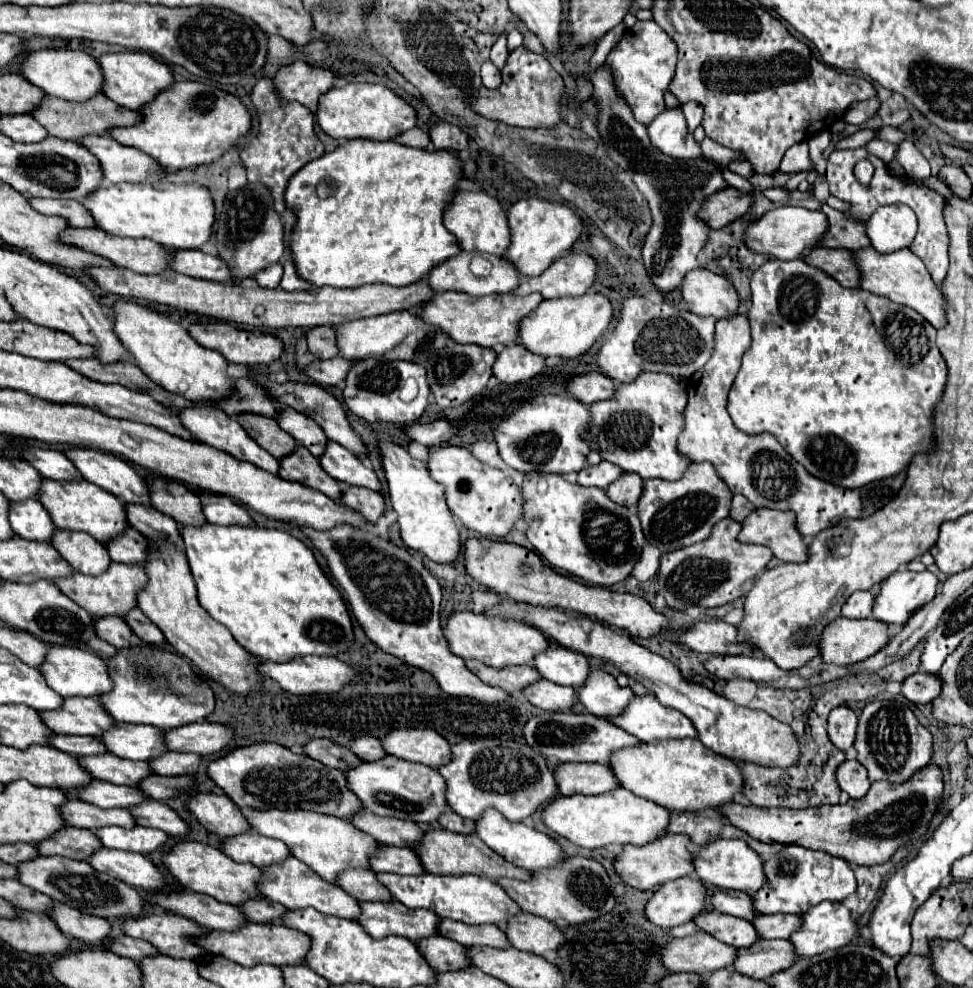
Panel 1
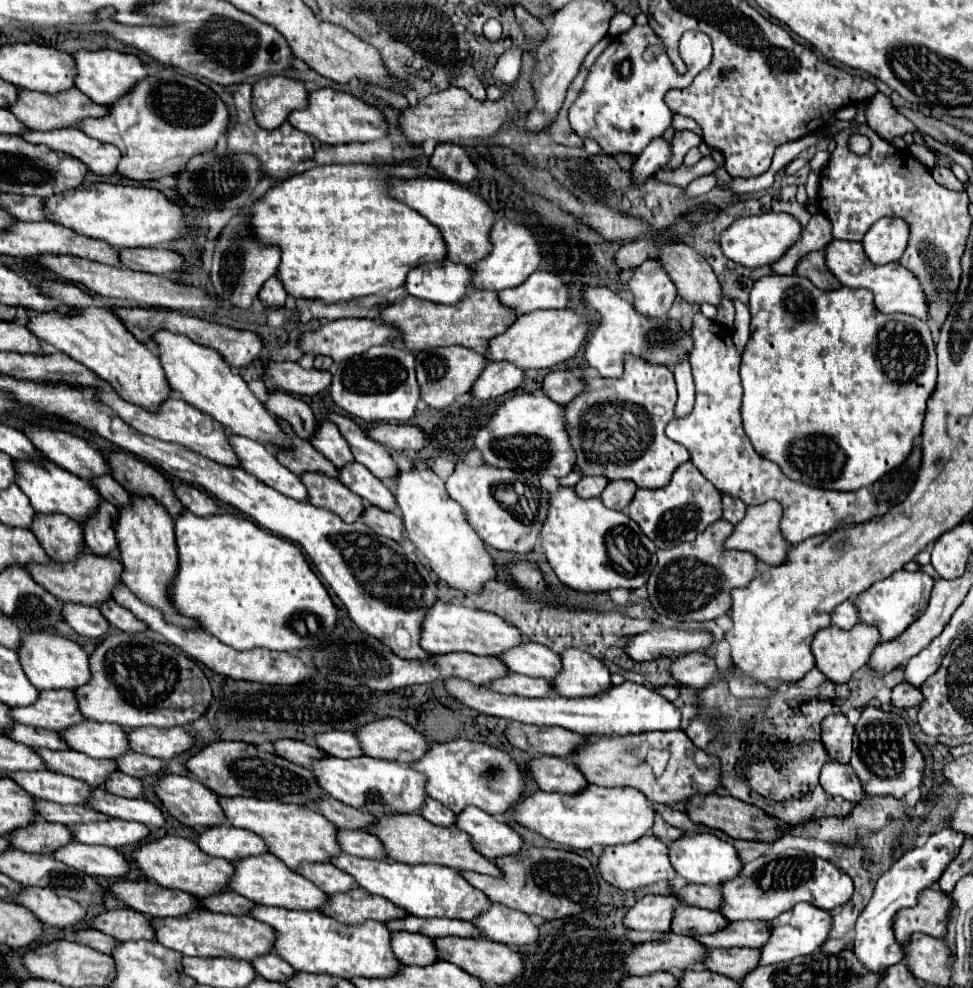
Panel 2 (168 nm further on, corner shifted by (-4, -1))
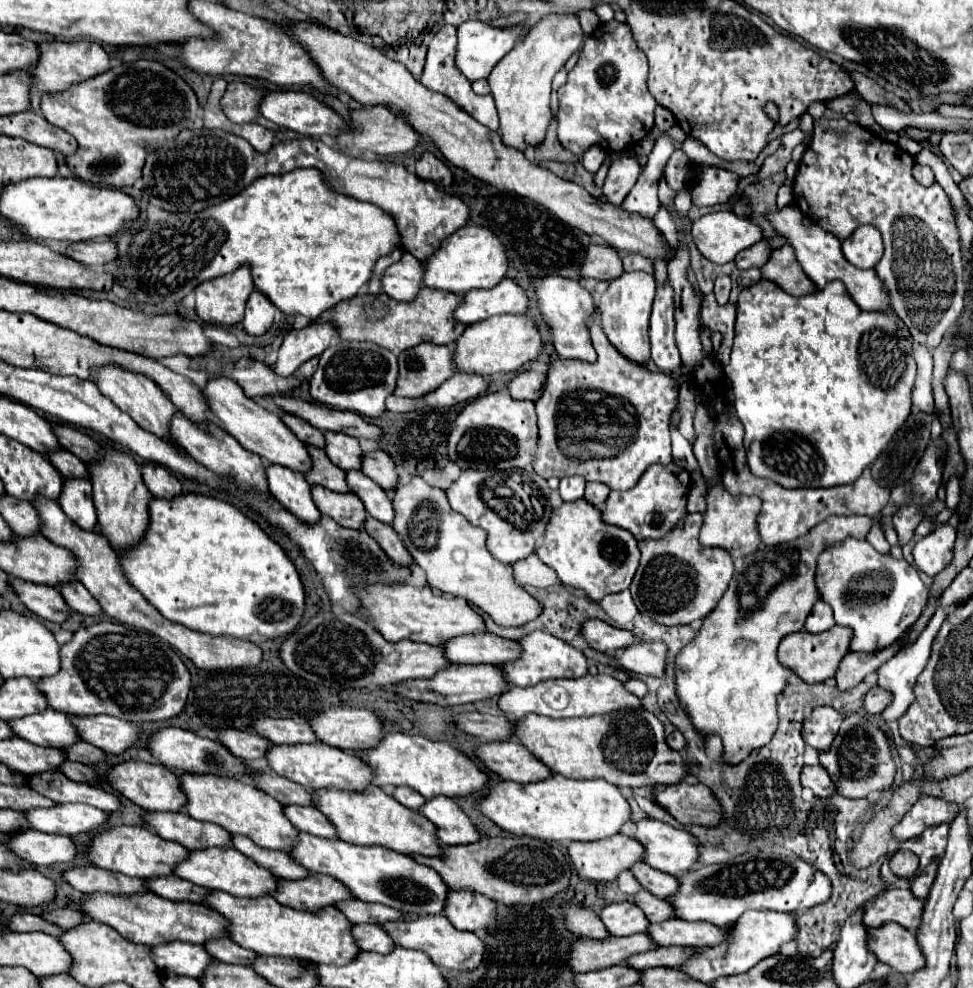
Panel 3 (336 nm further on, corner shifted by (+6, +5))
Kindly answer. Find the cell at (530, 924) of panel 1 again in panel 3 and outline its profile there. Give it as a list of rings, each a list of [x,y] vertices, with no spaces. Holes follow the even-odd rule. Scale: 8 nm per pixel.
[[[449,890],[449,898],[445,900],[445,918],[459,930],[477,930],[477,928],[487,928],[495,922],[495,902],[491,898],[485,898],[473,890]]]

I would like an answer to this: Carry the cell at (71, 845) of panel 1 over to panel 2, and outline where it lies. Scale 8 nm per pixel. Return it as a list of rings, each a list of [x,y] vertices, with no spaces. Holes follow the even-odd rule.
[[[41,818],[35,820],[35,824],[29,824],[29,828],[21,828],[19,832],[11,834],[13,848],[37,854],[53,854],[73,840],[75,838],[69,826],[53,824]]]

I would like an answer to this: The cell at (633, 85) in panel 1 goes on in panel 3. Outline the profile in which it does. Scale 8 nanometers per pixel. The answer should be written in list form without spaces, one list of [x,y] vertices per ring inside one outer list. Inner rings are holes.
[[[605,22],[585,40],[585,46],[579,54],[575,68],[569,72],[569,80],[559,88],[559,114],[557,114],[557,138],[565,150],[571,150],[575,156],[583,156],[587,148],[601,146],[609,154],[619,154],[629,150],[653,128],[653,110],[657,102],[647,90],[647,58],[637,48],[633,34],[627,24]]]

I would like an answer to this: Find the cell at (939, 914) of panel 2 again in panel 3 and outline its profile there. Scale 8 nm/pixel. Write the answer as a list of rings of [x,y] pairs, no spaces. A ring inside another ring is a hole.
[[[891,888],[873,898],[865,908],[865,926],[881,926],[885,922],[897,922],[907,930],[917,930],[921,924],[923,900],[917,900],[909,888]]]

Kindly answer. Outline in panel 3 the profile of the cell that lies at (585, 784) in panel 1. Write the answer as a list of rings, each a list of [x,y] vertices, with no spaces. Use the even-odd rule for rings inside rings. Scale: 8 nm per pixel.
[[[517,740],[481,744],[475,748],[475,756],[501,780],[529,784],[551,776],[551,770]]]

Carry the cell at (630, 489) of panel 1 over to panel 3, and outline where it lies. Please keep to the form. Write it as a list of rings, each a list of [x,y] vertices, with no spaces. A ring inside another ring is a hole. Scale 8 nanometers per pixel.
[[[589,482],[585,486],[585,500],[597,508],[605,508],[605,498],[609,496],[609,488],[601,482]]]

